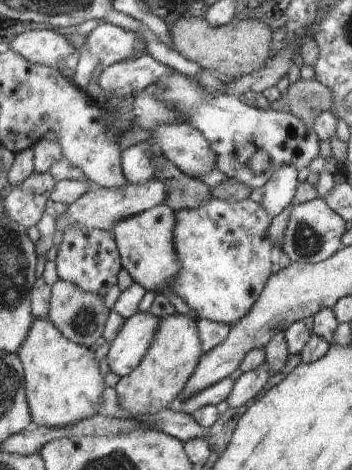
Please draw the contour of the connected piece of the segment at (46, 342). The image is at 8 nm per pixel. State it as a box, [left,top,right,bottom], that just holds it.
[16,318,107,429]

